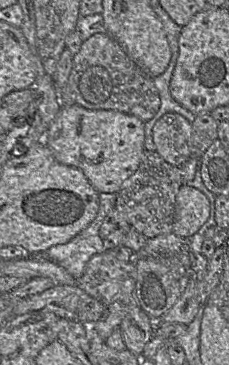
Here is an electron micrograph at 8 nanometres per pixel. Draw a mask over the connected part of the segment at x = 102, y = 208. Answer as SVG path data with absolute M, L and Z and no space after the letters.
M100 193L99 210L95 219L69 242L50 247L45 257L79 280L90 258L106 251L99 230L104 218L114 208L116 197L115 193Z

